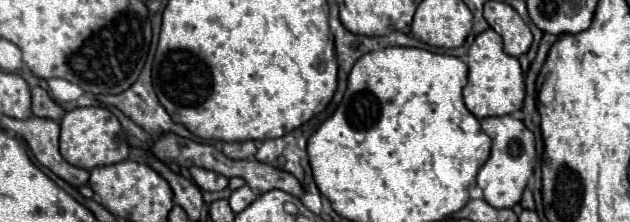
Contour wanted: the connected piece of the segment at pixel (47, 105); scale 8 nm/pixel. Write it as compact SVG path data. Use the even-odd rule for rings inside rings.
M33 87L31 89L31 95L33 95L33 115L35 117L41 117L41 119L53 119L53 121L59 121L65 111L49 97L49 93L41 87Z

